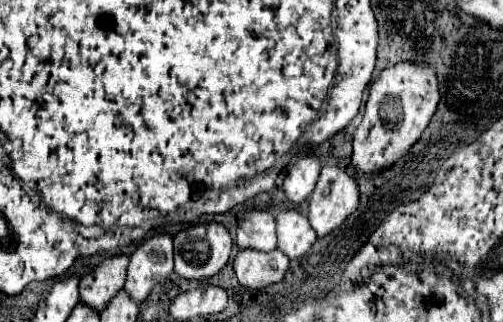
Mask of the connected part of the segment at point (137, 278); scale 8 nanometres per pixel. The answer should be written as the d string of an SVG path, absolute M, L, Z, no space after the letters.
M155 234L139 242L137 250L131 254L125 290L137 302L143 302L151 288L165 280L171 272L173 272L173 236Z

